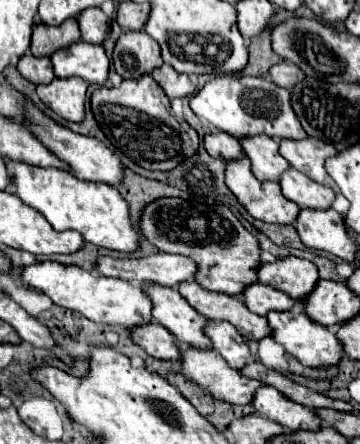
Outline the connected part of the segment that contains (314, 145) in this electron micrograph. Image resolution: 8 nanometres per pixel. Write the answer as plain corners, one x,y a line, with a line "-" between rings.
312,137
306,141
280,141
280,153
294,169
302,171
304,175
318,183
326,183
328,179
324,161
328,157
338,155
334,145
326,145
324,141

